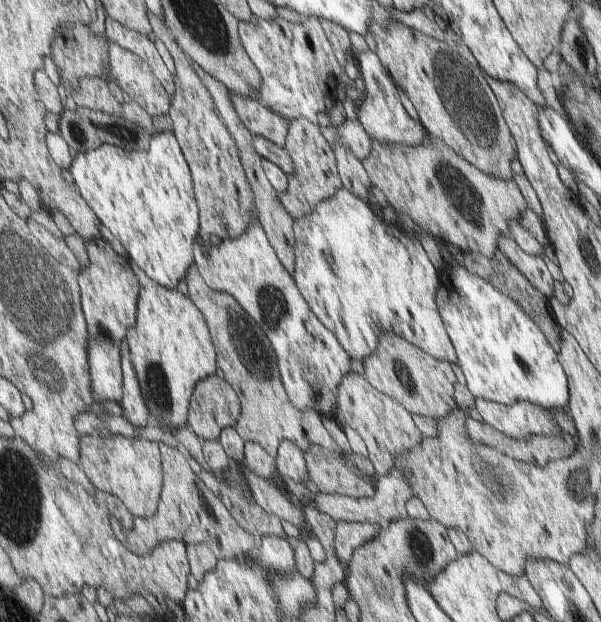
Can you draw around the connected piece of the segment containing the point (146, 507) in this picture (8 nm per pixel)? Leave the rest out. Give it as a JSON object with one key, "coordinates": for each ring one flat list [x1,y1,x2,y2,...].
{"coordinates":[[83,435,80,467,93,486,119,498,135,516,155,516,160,509,164,487,164,460,160,443,141,437,125,438,122,435]]}

